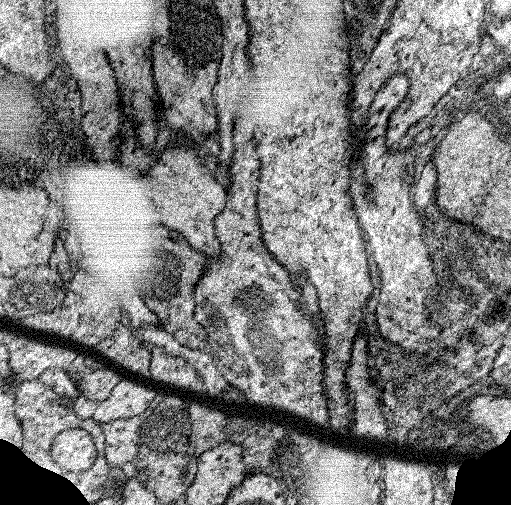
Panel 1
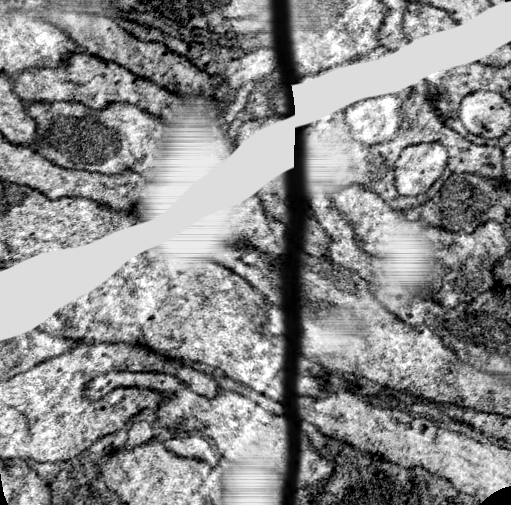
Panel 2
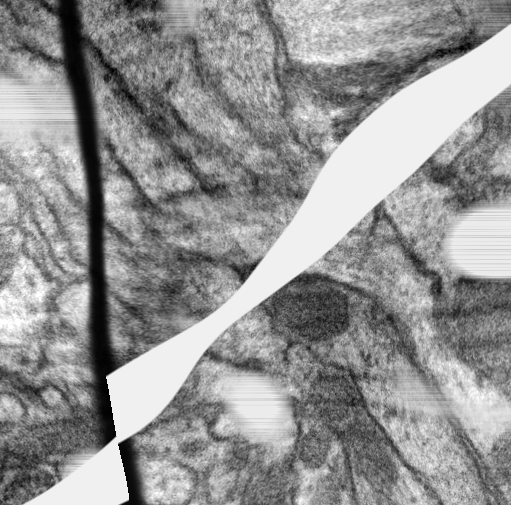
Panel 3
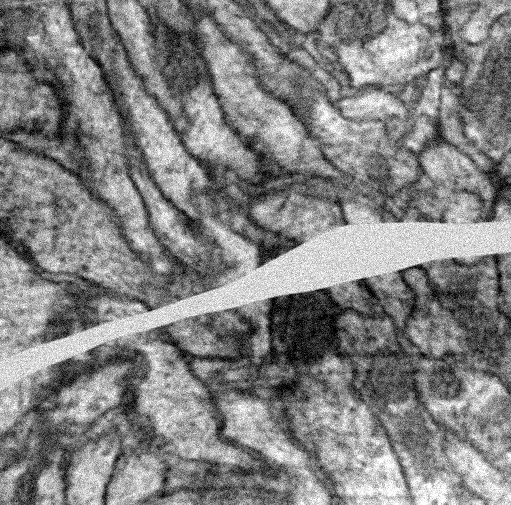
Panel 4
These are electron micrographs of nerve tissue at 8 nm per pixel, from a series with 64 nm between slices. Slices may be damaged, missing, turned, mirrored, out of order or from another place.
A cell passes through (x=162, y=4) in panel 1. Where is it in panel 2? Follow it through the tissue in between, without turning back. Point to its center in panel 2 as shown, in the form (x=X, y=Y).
(x=114, y=140)

